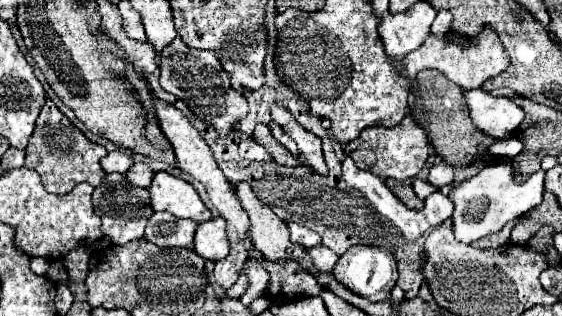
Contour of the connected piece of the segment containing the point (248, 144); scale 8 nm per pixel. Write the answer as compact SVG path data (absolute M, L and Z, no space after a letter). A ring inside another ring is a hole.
M246 138L246 140L240 142L240 156L248 158L248 160L258 160L258 162L272 160L268 150L264 146L260 146L258 142L254 142L252 138Z

